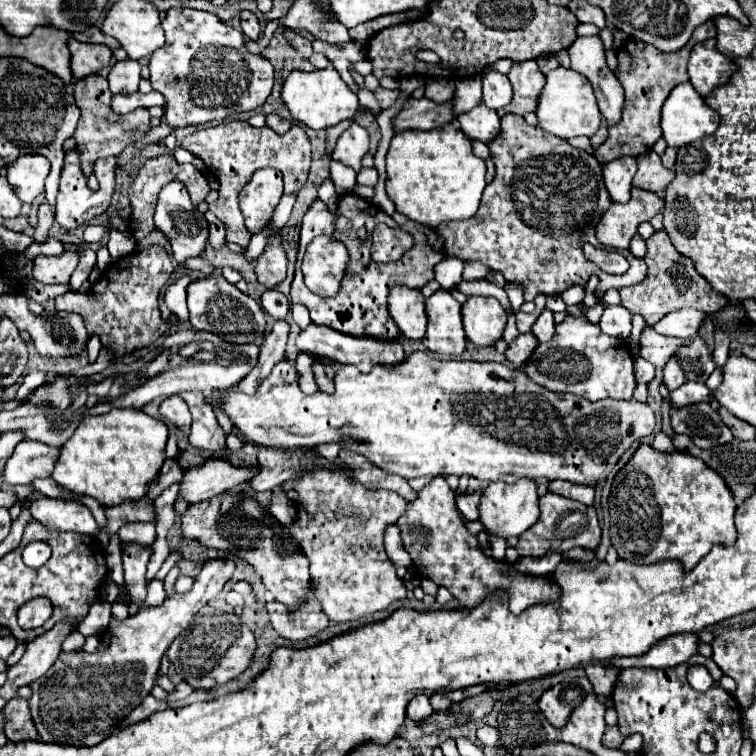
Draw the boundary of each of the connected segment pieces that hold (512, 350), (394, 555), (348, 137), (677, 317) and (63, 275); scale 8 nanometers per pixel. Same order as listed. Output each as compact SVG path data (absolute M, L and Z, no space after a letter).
M526 333L526 335L520 335L514 343L510 343L510 347L504 355L510 363L514 363L516 367L522 369L524 361L528 361L528 357L532 355L532 349L536 349L536 345L538 345L536 337L532 337L532 333Z
M396 525L386 529L386 551L388 557L394 561L396 567L410 567L410 555L404 551L402 541L400 541L400 531Z
M352 123L350 129L346 129L334 151L332 151L332 159L340 161L348 167L352 167L356 173L362 171L362 157L368 153L370 149L370 141L368 141L368 133L364 127L360 127L358 123Z
M678 309L668 313L664 319L660 319L654 329L662 335L670 335L670 337L694 337L700 329L700 325L704 323L708 315L700 313L698 309Z
M66 251L58 257L34 257L34 279L40 283L68 283L78 265L78 253Z

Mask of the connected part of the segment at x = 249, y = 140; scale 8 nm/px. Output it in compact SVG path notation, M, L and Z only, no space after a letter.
M230 121L216 127L200 129L184 137L180 147L202 157L208 171L220 181L218 199L210 203L210 211L224 223L226 241L238 243L240 247L248 247L252 235L248 235L248 229L244 227L244 217L238 207L238 195L242 187L250 181L254 171L258 171L260 167L276 167L284 175L284 193L298 193L306 183L310 169L310 141L300 125L292 125L288 133L278 135L270 127L256 129L250 127L246 121Z

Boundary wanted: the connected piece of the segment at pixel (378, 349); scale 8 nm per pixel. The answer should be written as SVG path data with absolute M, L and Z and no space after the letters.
M310 323L298 335L296 345L300 351L324 355L324 357L330 357L338 363L356 365L364 373L368 373L368 369L372 369L372 365L400 365L400 361L404 361L404 357L406 357L400 341L380 341L380 339L370 339L370 337L348 337L344 333L330 329L330 327L322 327L322 325L314 325L314 323Z

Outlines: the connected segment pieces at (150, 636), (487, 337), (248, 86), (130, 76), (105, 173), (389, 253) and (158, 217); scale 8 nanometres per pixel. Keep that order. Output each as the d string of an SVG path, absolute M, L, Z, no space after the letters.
M208 559L204 567L200 569L200 573L194 577L194 585L188 593L182 593L182 595L176 593L172 597L166 597L164 605L140 609L134 617L128 617L124 621L112 619L108 629L100 635L100 645L96 653L90 655L84 651L72 651L72 653L60 651L52 669L30 685L34 695L28 701L30 701L32 719L38 729L40 739L48 743L60 743L60 745L76 745L76 747L88 745L90 747L90 745L98 745L100 741L116 733L120 729L122 719L132 709L136 709L136 705L140 705L144 697L150 695L152 687L156 685L156 675L158 675L160 661L166 649L190 625L192 617L222 591L222 587L232 579L234 569L236 565L230 559Z
M468 297L462 305L466 337L476 347L494 347L502 339L508 315L494 297Z
M170 9L166 19L162 21L166 31L166 43L156 53L150 55L150 83L156 91L166 97L164 117L172 127L188 127L188 125L202 125L208 121L222 121L232 113L254 111L272 93L274 85L274 69L268 59L262 55L252 55L244 47L244 35L234 27L222 23L216 15L208 11L196 9Z
M132 59L118 61L108 73L108 83L112 93L122 93L122 95L136 93L138 81L140 81L140 63Z
M68 151L66 159L64 159L64 169L62 169L62 179L60 179L60 191L56 197L56 223L64 229L76 229L78 225L90 221L92 217L102 215L108 207L110 207L110 199L114 193L114 169L116 169L116 157L108 157L108 159L100 159L94 163L94 173L96 179L100 183L100 189L94 193L88 189L86 185L86 177L80 171L80 159L78 159L78 151Z
M380 223L372 233L372 259L380 263L398 261L413 244L414 238L408 232Z
M172 181L168 185L164 185L164 189L158 195L158 205L156 205L156 215L154 215L156 227L166 233L166 237L172 243L172 253L174 259L184 265L186 259L190 257L198 257L206 251L206 243L208 243L208 225L204 215L195 209L190 201L188 191L184 187L184 183L180 181Z

